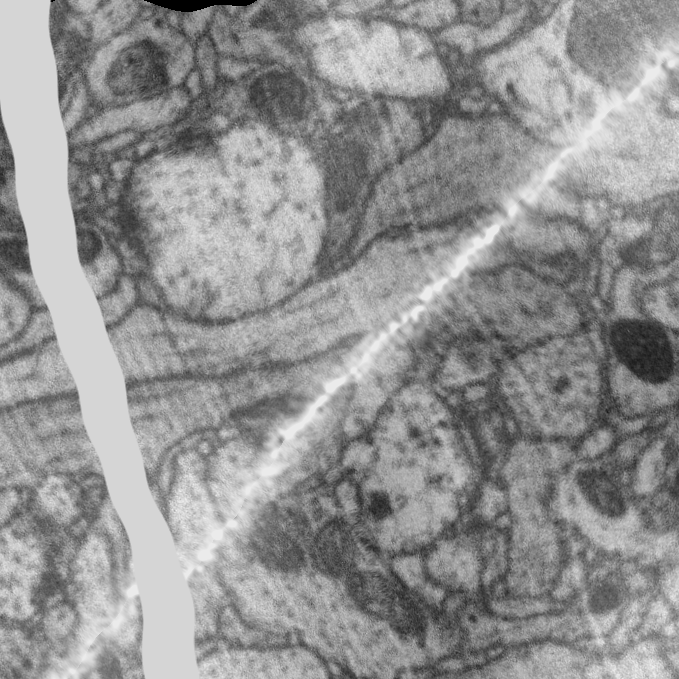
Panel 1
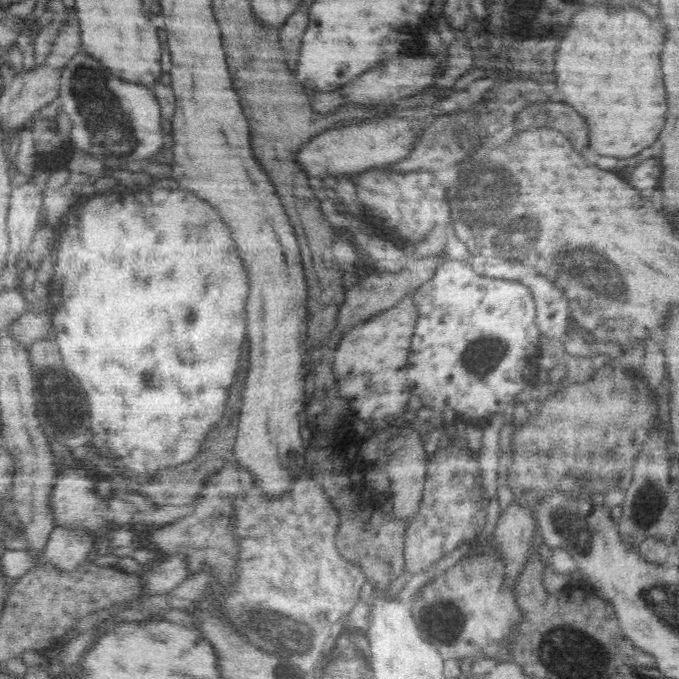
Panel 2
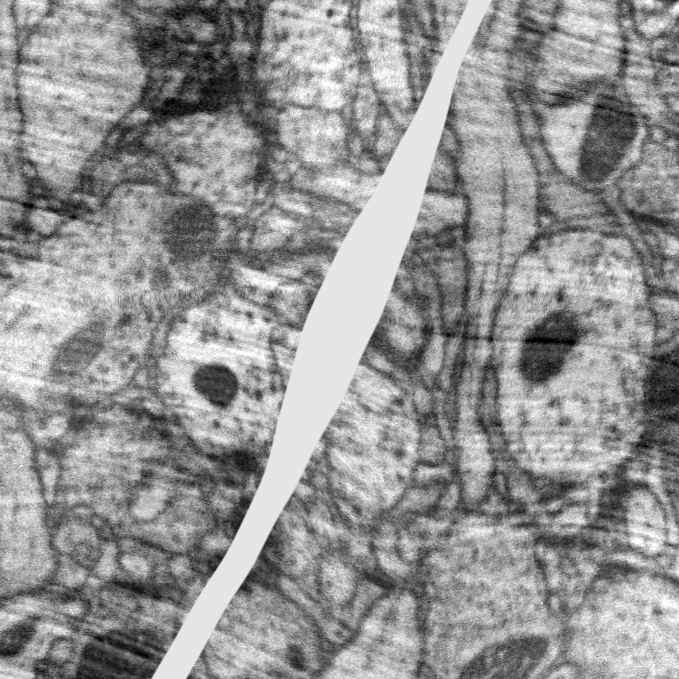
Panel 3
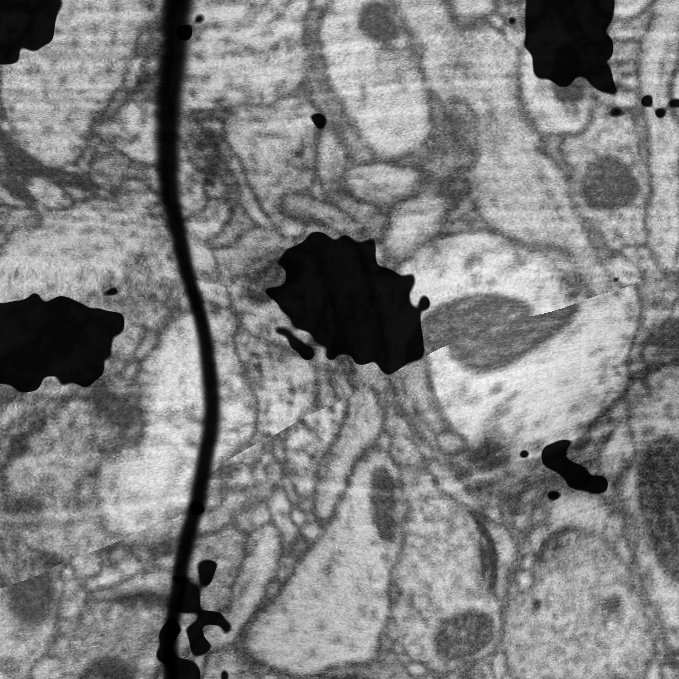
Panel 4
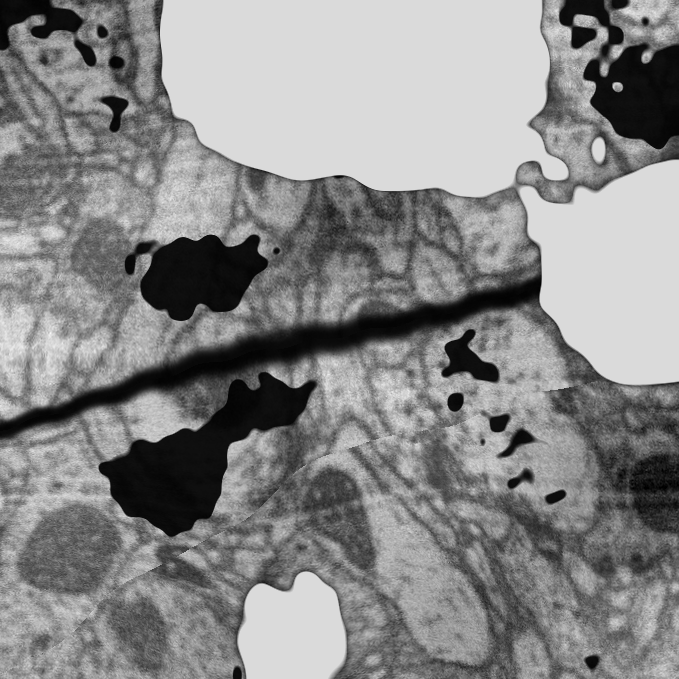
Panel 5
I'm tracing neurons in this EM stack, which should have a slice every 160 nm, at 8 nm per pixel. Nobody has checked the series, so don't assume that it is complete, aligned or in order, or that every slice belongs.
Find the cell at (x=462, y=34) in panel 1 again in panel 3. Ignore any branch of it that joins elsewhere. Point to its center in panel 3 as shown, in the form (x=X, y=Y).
(x=645, y=519)

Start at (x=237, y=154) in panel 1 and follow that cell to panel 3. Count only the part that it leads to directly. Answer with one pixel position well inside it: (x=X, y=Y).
(x=570, y=341)

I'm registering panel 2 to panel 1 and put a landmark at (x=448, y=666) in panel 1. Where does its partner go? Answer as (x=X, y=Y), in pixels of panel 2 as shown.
(x=646, y=280)

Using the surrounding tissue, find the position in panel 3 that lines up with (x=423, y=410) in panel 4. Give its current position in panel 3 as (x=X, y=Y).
(x=488, y=454)

